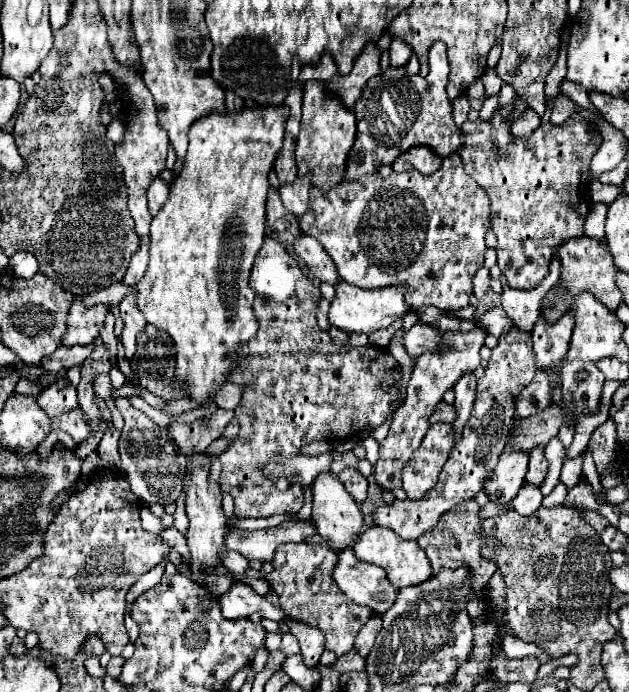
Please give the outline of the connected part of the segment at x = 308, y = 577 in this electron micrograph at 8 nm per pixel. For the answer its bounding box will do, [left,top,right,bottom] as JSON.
[266,542,372,658]

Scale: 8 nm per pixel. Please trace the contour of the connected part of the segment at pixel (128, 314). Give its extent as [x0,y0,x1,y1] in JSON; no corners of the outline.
[120,294,146,360]

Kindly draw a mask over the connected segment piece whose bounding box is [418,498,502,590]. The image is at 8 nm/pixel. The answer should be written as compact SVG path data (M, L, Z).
M470 498L470 500L464 500L464 502L456 504L456 508L444 512L440 516L438 524L418 538L418 546L428 554L434 574L438 574L442 568L458 568L460 564L468 564L474 572L474 590L480 590L482 586L488 584L490 576L498 570L498 566L496 566L494 560L482 558L480 550L484 546L500 548L502 542L498 538L484 536L482 534L482 524L484 524L484 518L480 516L480 504L474 498Z

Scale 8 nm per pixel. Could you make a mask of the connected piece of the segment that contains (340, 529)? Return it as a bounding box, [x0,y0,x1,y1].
[312,474,364,552]

